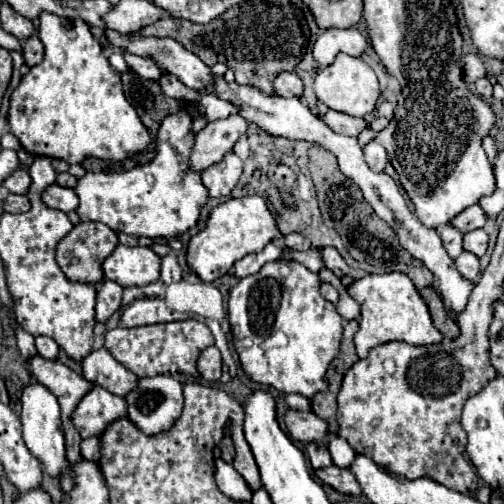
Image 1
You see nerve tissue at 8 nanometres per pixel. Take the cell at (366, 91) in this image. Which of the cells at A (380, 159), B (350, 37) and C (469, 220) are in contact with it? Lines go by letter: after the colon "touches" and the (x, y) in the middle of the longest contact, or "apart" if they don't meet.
A: apart
B: touches (338, 55)
C: apart

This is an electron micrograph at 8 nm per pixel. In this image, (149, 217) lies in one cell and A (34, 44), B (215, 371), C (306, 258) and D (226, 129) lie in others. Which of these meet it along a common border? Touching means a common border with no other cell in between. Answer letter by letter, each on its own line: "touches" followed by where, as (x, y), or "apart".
A: apart
B: apart
C: apart
D: touches (190, 157)

